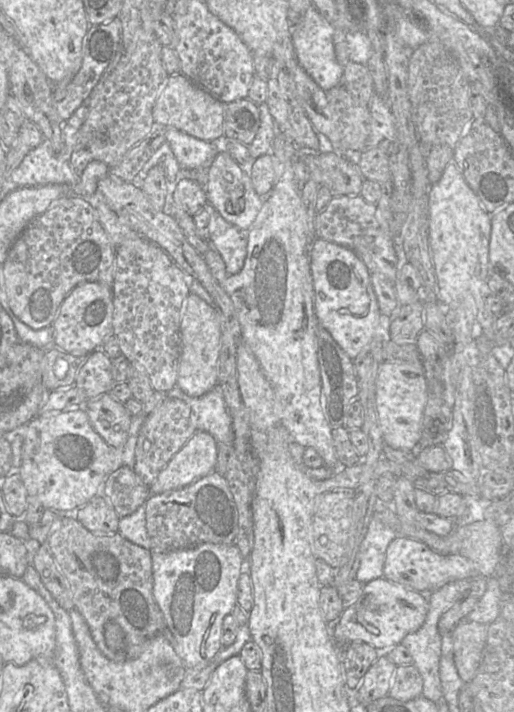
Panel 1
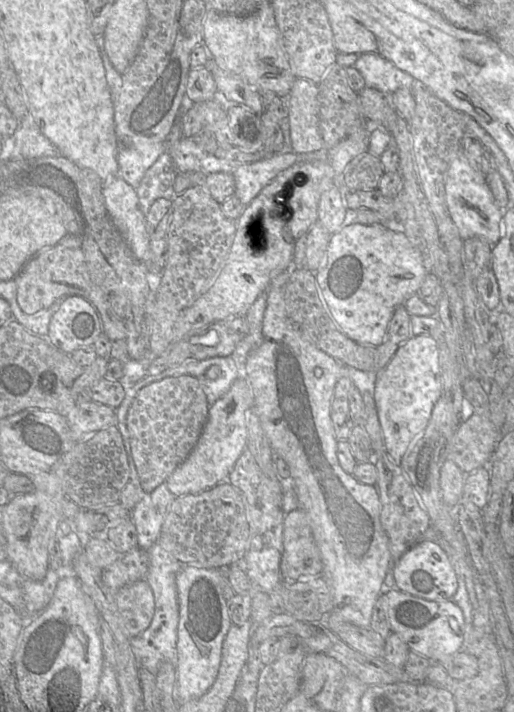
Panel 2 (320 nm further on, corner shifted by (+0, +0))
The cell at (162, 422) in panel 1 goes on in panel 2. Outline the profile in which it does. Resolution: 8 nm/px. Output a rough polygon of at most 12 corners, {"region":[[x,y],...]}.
{"region":[[198,380],[142,388],[127,417],[145,493],[188,457],[209,405]]}

